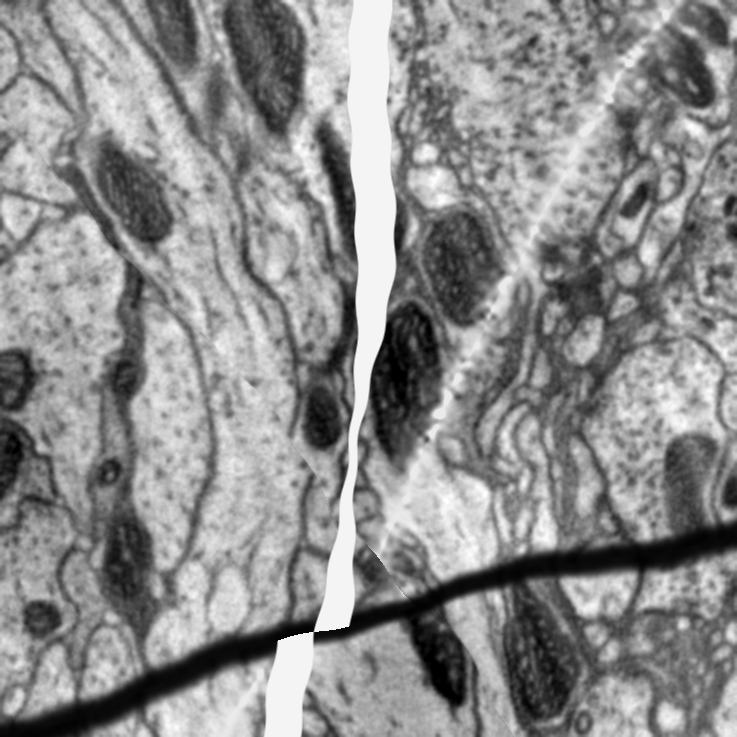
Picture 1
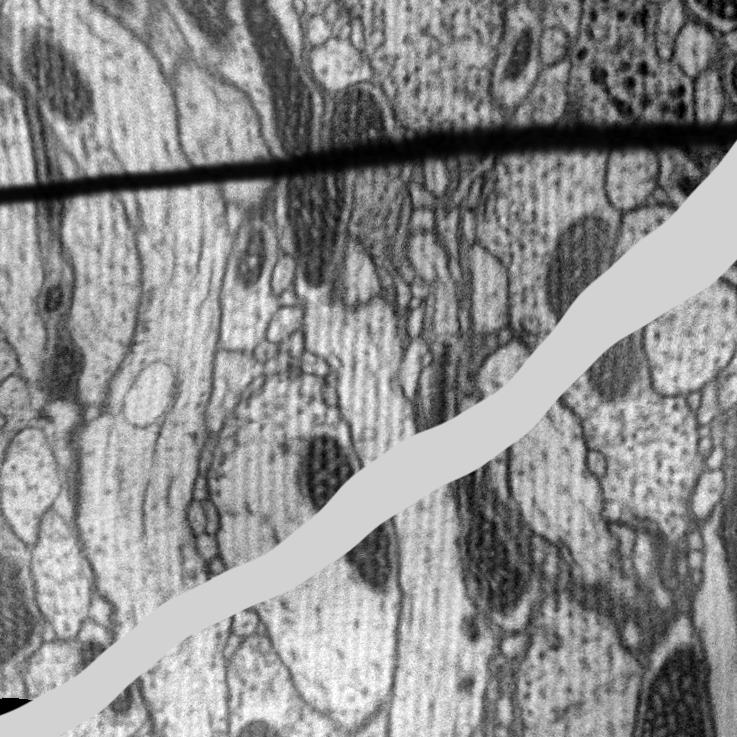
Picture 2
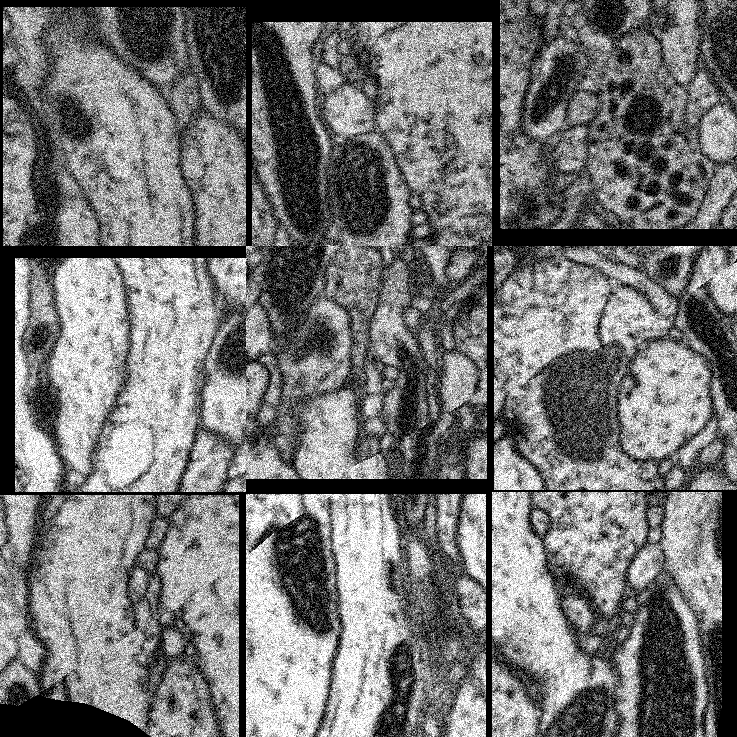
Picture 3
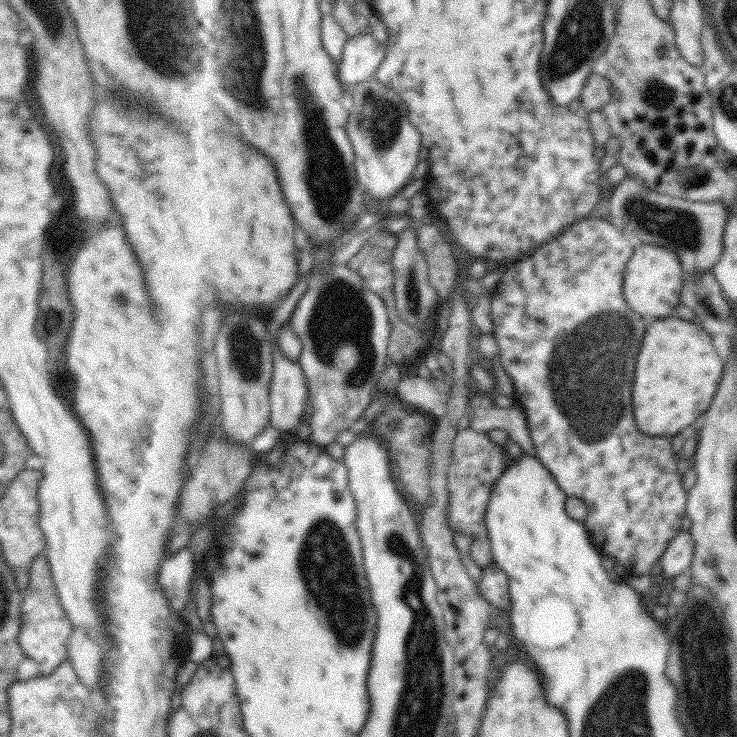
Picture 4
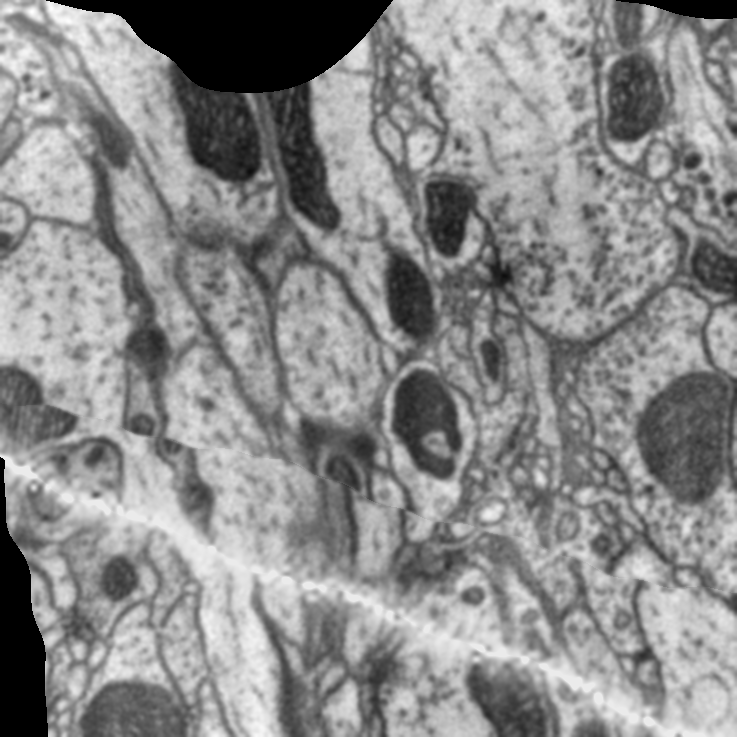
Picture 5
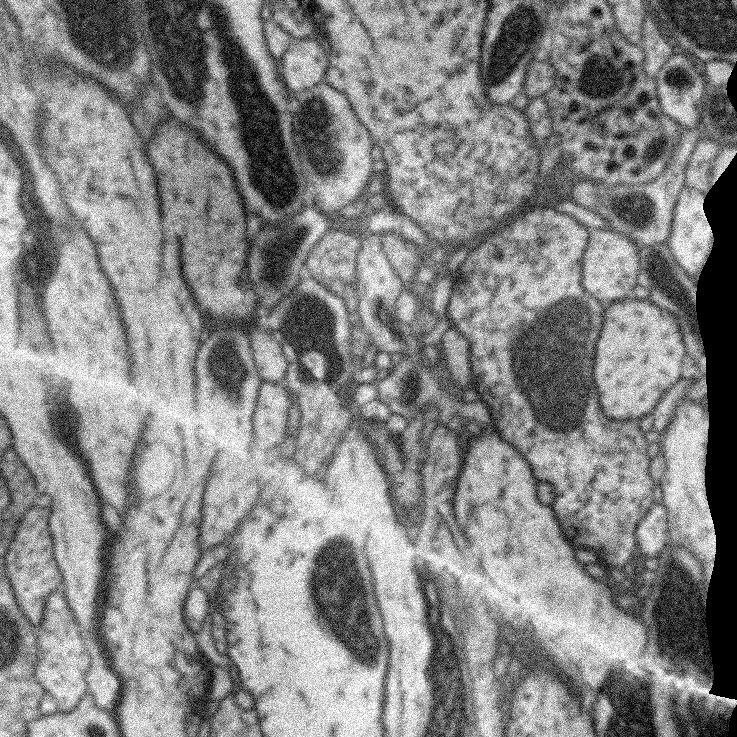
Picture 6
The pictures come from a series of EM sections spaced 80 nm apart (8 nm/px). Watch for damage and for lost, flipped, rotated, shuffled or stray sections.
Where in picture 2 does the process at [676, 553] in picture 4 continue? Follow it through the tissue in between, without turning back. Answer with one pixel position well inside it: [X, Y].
[710, 487]

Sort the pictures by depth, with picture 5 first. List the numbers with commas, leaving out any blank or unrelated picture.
5, 4, 6, 3, 2, 1

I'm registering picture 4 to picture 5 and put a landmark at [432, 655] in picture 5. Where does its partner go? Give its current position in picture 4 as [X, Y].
[267, 544]

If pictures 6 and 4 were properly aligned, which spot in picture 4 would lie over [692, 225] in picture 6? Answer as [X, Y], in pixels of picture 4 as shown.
[735, 246]

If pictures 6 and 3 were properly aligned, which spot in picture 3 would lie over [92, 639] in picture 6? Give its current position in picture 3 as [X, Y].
[28, 605]

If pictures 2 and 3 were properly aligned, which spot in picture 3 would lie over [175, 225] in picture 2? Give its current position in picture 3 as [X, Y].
[166, 287]

